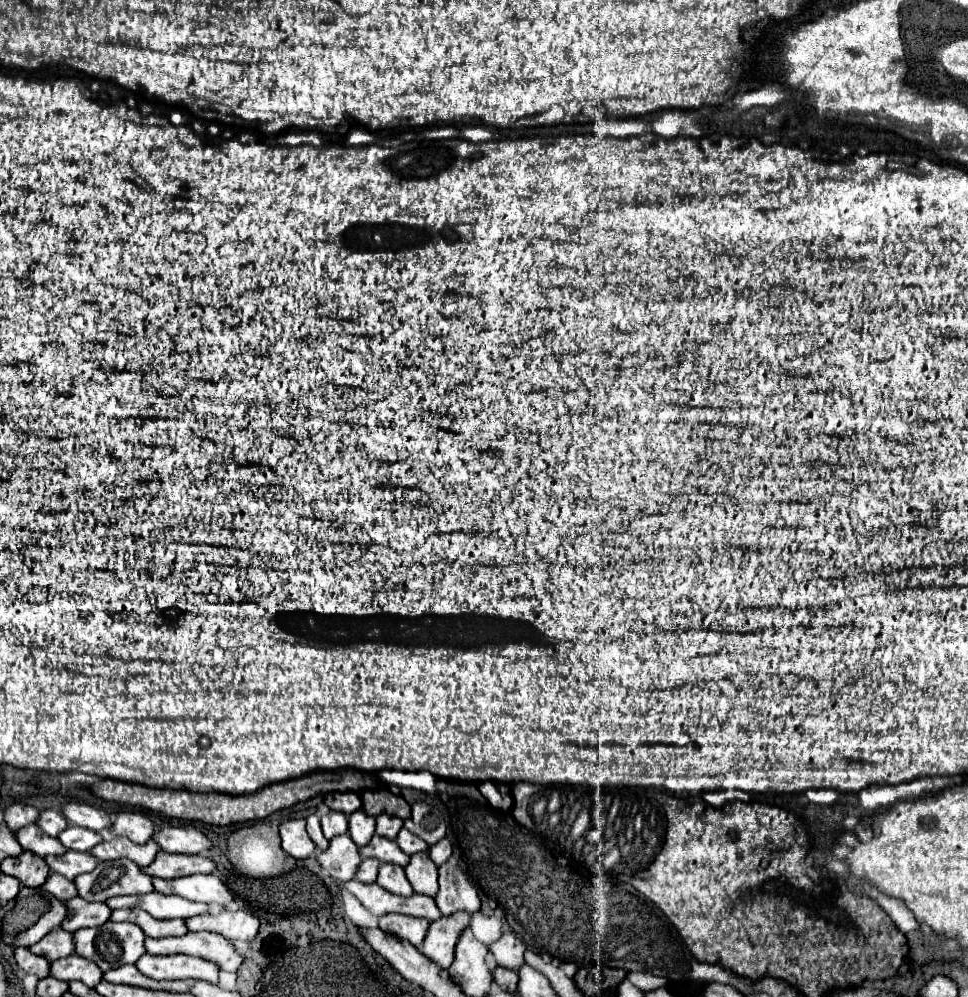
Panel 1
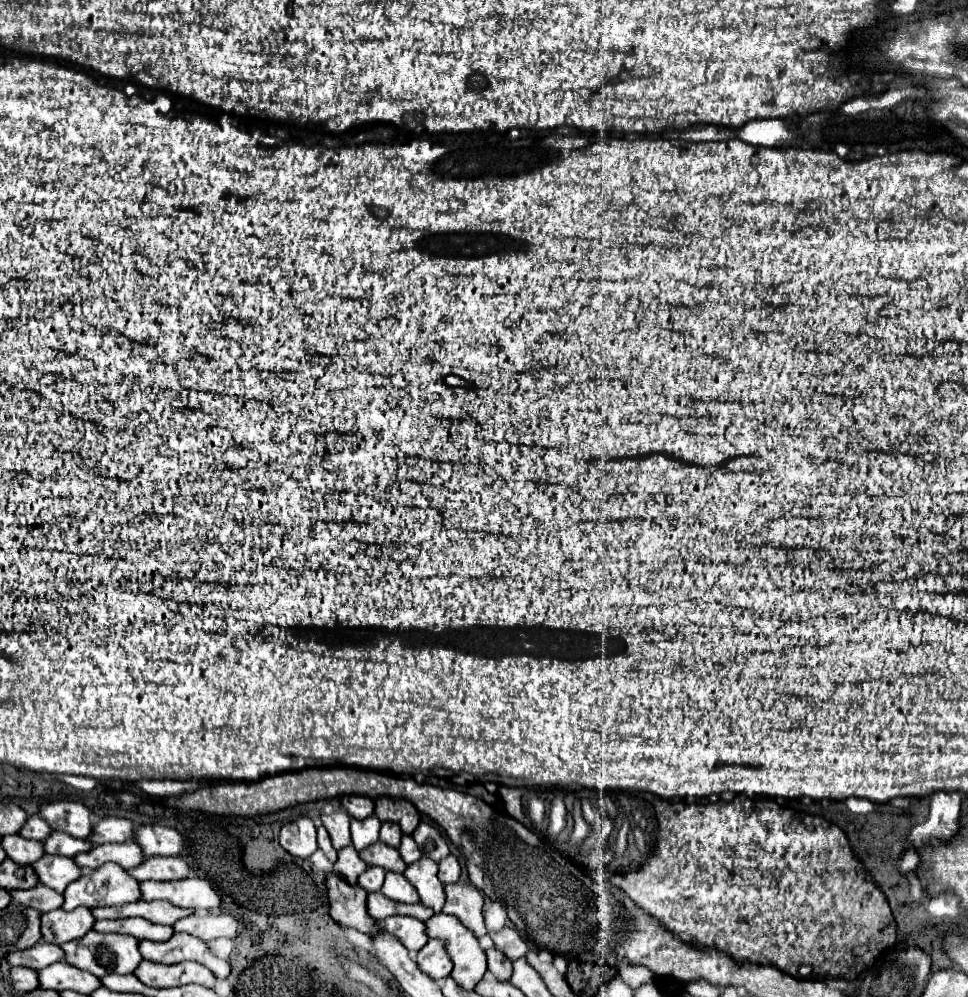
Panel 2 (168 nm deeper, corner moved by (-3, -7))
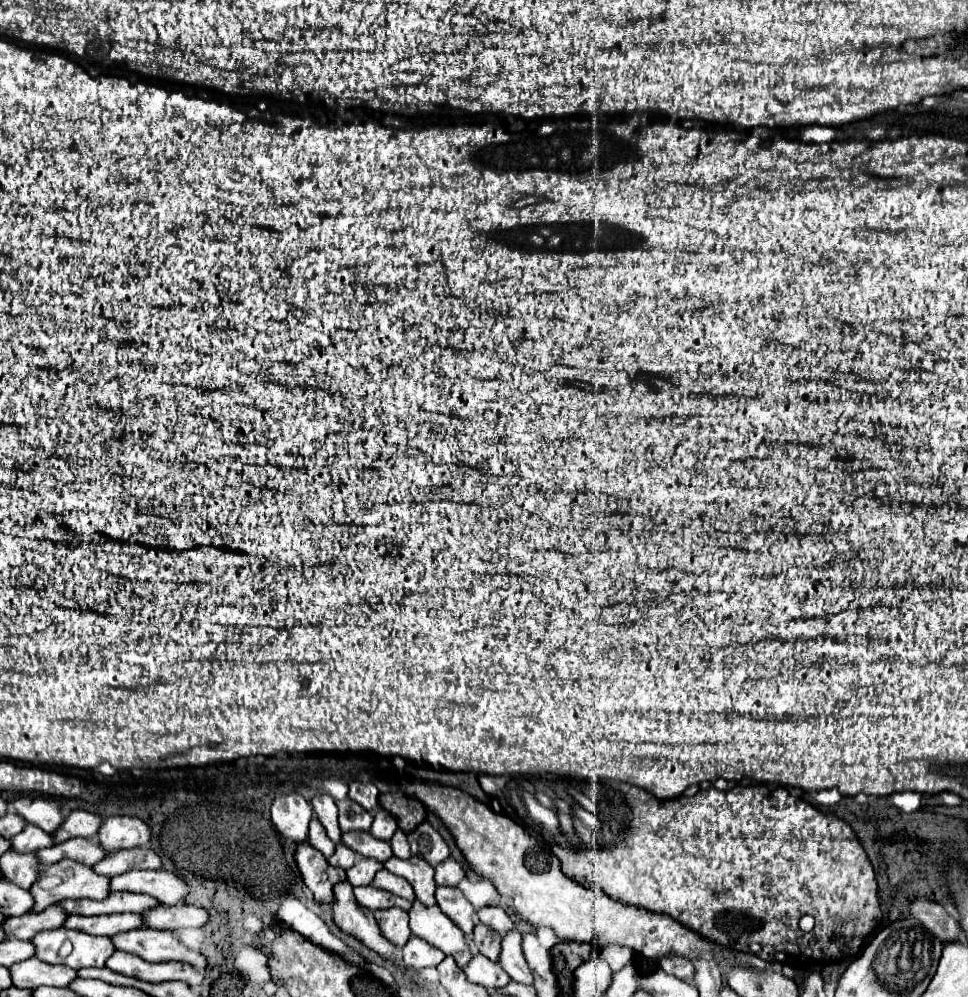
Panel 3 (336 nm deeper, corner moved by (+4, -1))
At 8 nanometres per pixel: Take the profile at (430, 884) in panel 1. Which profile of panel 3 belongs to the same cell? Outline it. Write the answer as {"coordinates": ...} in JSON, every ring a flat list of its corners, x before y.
{"coordinates":[[391,857,389,861,383,863,385,869,389,869,393,875,399,875,411,883,415,889,417,899,423,905,433,905,435,903,435,869,421,857,409,857,409,859,397,859]]}

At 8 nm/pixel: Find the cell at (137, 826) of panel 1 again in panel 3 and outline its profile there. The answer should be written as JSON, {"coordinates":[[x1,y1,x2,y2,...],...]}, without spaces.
{"coordinates":[[77,809,77,811,71,811,69,817,61,823,61,827,53,833,53,841,61,843,61,841,71,839,71,837,95,839,99,827,101,827,99,815,83,811,83,809]]}

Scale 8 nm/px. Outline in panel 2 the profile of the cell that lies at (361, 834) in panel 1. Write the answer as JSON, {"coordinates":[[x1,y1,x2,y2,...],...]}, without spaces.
{"coordinates":[[370,815,362,821,352,819,350,821,350,831,352,831,352,845,356,847,356,851,364,851,364,847,370,847,372,843,378,841,378,831,380,831,380,821]]}

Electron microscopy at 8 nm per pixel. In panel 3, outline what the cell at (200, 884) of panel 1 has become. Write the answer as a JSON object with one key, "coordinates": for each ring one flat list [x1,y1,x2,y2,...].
{"coordinates":[[129,871,111,879,111,891,151,895,163,905,177,905,187,895,185,883,171,871]]}

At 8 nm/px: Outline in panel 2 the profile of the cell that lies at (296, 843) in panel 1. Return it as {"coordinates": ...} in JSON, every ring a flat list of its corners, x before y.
{"coordinates":[[300,817,292,823,286,823,280,829,280,845,292,857,308,859,316,849,316,829,308,817]]}

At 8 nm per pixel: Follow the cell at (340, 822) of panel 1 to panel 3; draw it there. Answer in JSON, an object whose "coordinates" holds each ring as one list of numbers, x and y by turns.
{"coordinates":[[325,793,315,795,311,799,311,805,313,805,317,819,327,829,329,839,335,841,335,843,341,843,341,829,339,829,339,823,337,823,337,807,335,807,335,801,331,799,331,795,325,795]]}

